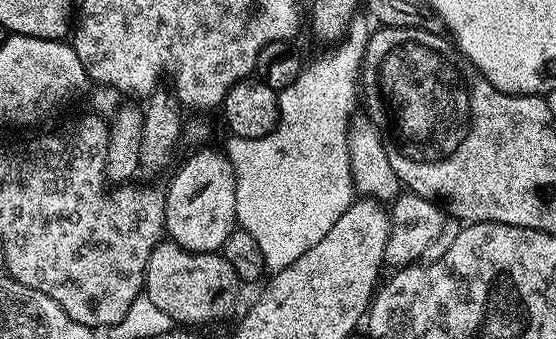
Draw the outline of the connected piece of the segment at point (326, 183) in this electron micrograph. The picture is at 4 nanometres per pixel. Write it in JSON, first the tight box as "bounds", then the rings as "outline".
{"bounds":[225,18,369,273],"outline":[[[362,18],[352,20],[349,29],[351,45],[344,52],[323,52],[316,60],[308,59],[303,65],[301,74],[297,74],[297,78],[288,88],[279,92],[279,121],[275,124],[272,132],[252,140],[228,139],[225,155],[231,161],[231,165],[235,167],[235,219],[238,227],[248,231],[260,244],[261,254],[264,255],[266,267],[272,273],[277,273],[285,266],[297,262],[297,258],[301,258],[301,254],[305,254],[305,250],[317,246],[317,242],[321,242],[321,238],[325,238],[325,234],[329,234],[329,230],[333,227],[333,222],[337,222],[337,218],[341,218],[341,214],[345,214],[345,210],[351,204],[351,201],[356,199],[355,182],[351,177],[351,138],[349,133],[353,127],[351,111],[354,110],[355,104],[357,108],[357,81],[361,76],[361,65],[363,63],[363,55],[367,49],[368,35],[369,27],[367,28],[367,24]]]}

